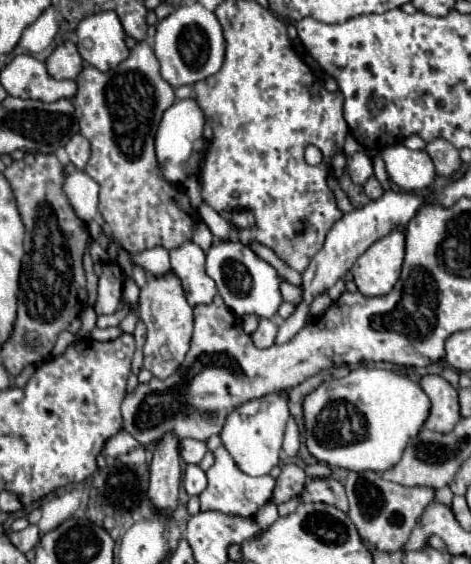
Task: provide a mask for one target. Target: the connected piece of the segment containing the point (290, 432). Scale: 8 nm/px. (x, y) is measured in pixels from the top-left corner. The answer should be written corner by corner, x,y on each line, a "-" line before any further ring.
289,417
287,421
287,431
285,431
285,439
283,439
283,451
293,457
299,453
301,447
301,433
299,433
299,425
293,417

